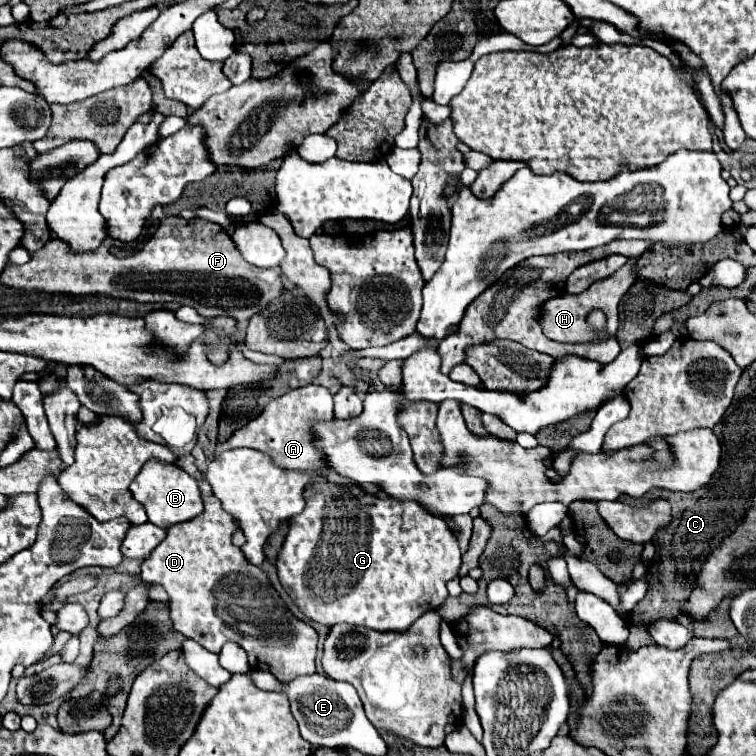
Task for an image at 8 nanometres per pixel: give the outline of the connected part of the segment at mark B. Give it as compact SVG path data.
M149 460L141 468L141 472L137 474L137 478L133 480L129 488L135 500L139 500L145 506L149 522L153 522L159 528L169 528L173 524L191 520L203 512L203 500L199 494L197 480L191 478L185 470L181 470L175 464L163 464L159 460Z

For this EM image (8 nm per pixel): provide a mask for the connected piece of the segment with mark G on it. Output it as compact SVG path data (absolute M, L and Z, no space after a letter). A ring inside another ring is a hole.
M317 480L313 484L309 484L305 488L305 510L293 518L289 518L289 532L287 538L283 542L283 548L277 556L277 574L281 580L281 586L287 590L287 594L293 598L293 602L299 606L299 610L313 622L325 624L325 626L333 626L333 624L353 624L353 626L365 626L371 630L379 630L379 632L403 632L407 630L419 616L423 616L423 612L431 612L437 610L445 598L449 596L445 584L453 578L459 576L459 568L461 568L461 550L457 544L455 534L451 532L449 524L445 518L429 514L425 508L421 508L417 502L399 502L395 498L387 498L387 494L369 494L365 490L361 490L355 484L347 484L347 486L339 486L339 484L329 484L325 480Z

